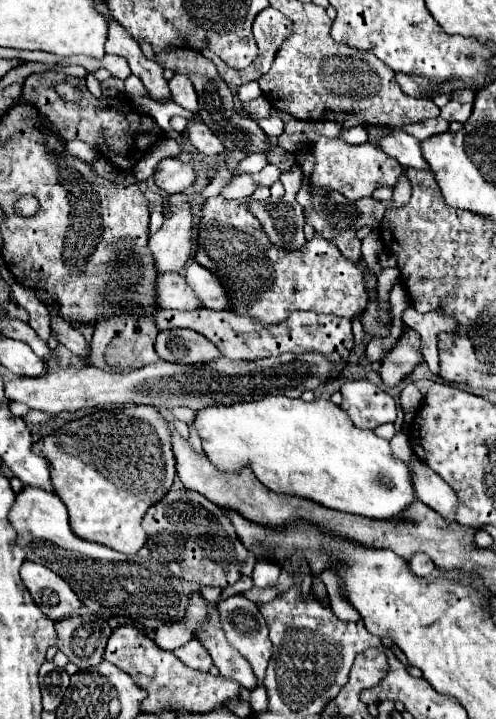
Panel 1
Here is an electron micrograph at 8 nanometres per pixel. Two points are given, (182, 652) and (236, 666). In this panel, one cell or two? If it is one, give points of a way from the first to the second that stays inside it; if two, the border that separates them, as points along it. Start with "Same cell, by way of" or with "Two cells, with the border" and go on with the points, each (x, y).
Two cells, with the border (196, 637), (203, 644), (203, 647), (205, 647), (205, 649), (209, 651), (209, 655), (211, 655), (212, 657), (213, 665)

